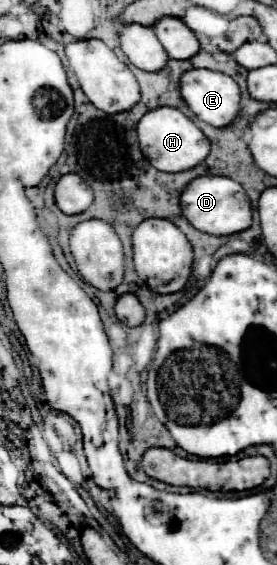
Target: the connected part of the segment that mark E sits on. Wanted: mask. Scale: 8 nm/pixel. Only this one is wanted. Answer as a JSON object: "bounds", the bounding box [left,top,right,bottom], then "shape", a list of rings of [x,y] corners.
{"bounds":[181,69,241,127],"shape":[[[191,69],[181,77],[181,95],[187,101],[189,109],[205,123],[213,125],[213,127],[227,127],[237,111],[239,111],[239,103],[241,103],[241,91],[239,85],[225,73],[219,71],[209,71],[209,69]]]}

